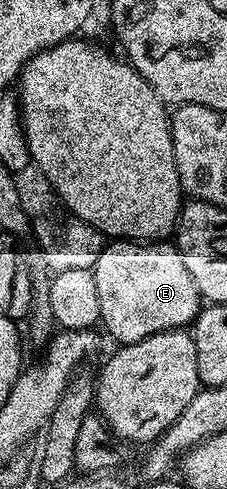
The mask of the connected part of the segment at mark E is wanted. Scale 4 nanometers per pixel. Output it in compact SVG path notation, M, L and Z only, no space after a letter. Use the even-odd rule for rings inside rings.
M122 238L116 239L114 242L108 243L103 247L101 254L97 258L93 271L95 273L95 277L97 278L97 294L101 301L101 314L99 315L99 319L102 327L107 327L108 334L111 335L113 339L119 340L115 342L118 342L120 345L136 344L145 338L149 338L153 334L157 334L158 332L168 332L174 328L186 329L201 311L201 297L199 291L197 290L197 286L193 282L193 278L189 275L189 270L185 266L185 258L181 258L179 249L172 246L170 243L132 242Z

